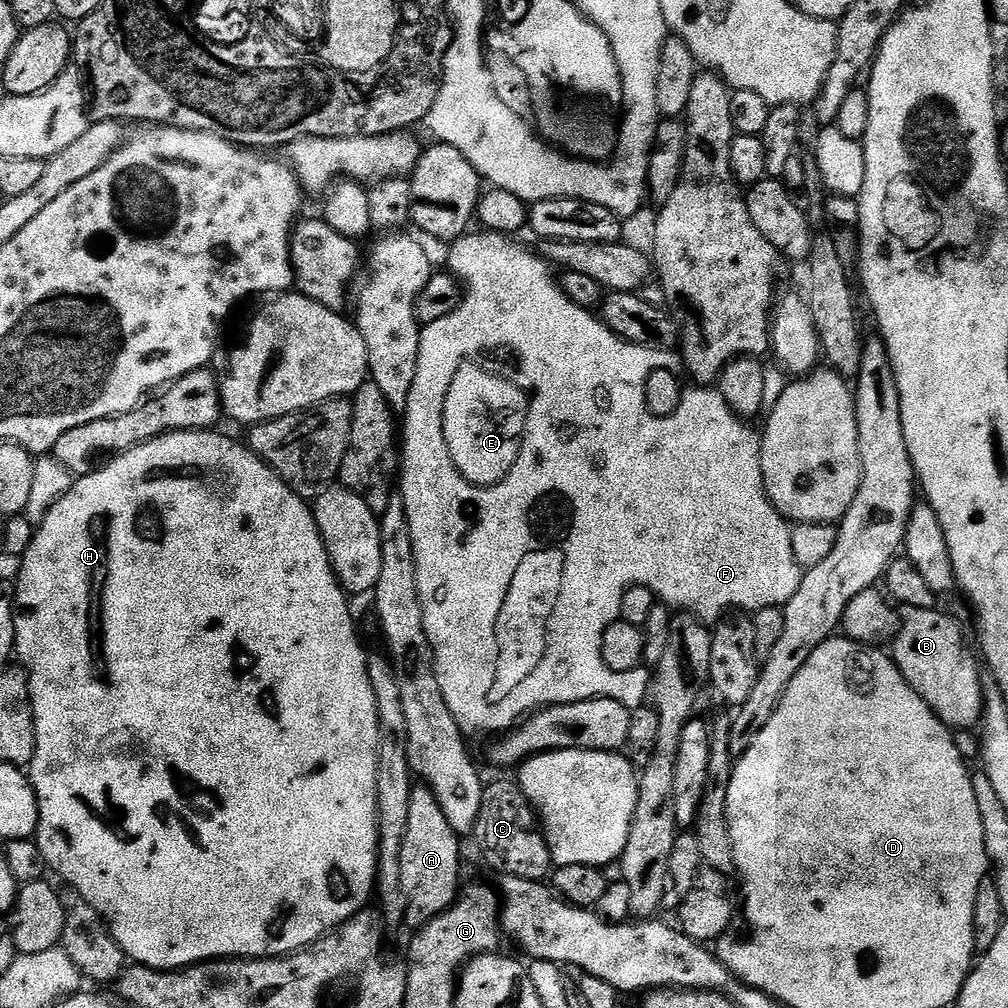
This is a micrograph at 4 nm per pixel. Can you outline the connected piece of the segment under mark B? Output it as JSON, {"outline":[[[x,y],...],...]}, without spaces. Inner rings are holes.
{"outline":[[[901,607],[898,612],[898,628],[900,633],[896,641],[890,647],[890,655],[896,664],[896,669],[902,674],[902,678],[912,687],[914,694],[930,706],[930,710],[947,724],[949,729],[975,729],[981,723],[984,715],[984,695],[980,685],[981,669],[976,669],[968,648],[964,645],[964,636],[952,625],[952,620],[942,613],[936,612],[935,607],[931,608],[906,608]]]}

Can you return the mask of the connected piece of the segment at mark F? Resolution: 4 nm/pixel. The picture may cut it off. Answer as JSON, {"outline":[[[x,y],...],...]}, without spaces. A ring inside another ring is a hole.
{"outline":[[[485,231],[484,236],[472,236],[473,234],[465,234],[451,245],[452,253],[448,256],[447,271],[451,272],[461,285],[466,289],[463,293],[460,304],[450,314],[446,314],[446,318],[438,318],[438,322],[423,325],[420,334],[420,345],[418,346],[418,356],[416,358],[416,369],[414,370],[414,378],[410,386],[409,394],[405,399],[402,409],[404,415],[404,424],[402,420],[402,459],[398,464],[398,488],[400,484],[399,499],[403,501],[405,518],[408,521],[408,534],[412,542],[412,563],[415,565],[415,589],[419,596],[419,605],[421,610],[421,618],[424,619],[424,633],[428,639],[428,649],[432,651],[432,667],[436,670],[436,678],[438,686],[442,692],[442,698],[446,698],[446,706],[450,706],[450,714],[454,714],[454,718],[458,722],[460,731],[465,734],[471,732],[496,732],[495,734],[503,734],[510,728],[516,727],[517,723],[529,714],[541,709],[549,708],[551,704],[569,704],[570,702],[582,702],[583,700],[597,700],[598,698],[610,698],[614,702],[622,702],[622,706],[626,706],[629,710],[645,707],[646,701],[650,696],[650,676],[643,667],[634,669],[633,672],[615,672],[610,670],[610,666],[606,666],[606,662],[602,662],[600,657],[600,639],[606,630],[606,626],[610,626],[615,620],[620,619],[620,599],[625,588],[631,588],[637,584],[646,590],[652,592],[653,597],[661,605],[667,606],[672,610],[683,610],[687,615],[696,617],[701,622],[716,622],[721,619],[720,616],[727,608],[741,608],[744,612],[755,614],[761,612],[764,608],[783,609],[790,598],[794,598],[794,594],[800,585],[800,577],[802,570],[798,566],[798,562],[794,558],[794,552],[790,546],[789,521],[785,520],[779,512],[776,511],[774,505],[768,501],[768,495],[764,493],[764,479],[760,473],[760,445],[758,443],[757,433],[752,433],[747,428],[745,421],[737,417],[736,413],[730,411],[728,404],[720,397],[719,391],[712,386],[692,386],[692,389],[685,391],[680,397],[680,404],[668,416],[651,416],[648,408],[644,404],[644,383],[646,378],[652,373],[654,361],[652,361],[651,347],[643,344],[631,344],[622,339],[621,336],[614,335],[598,319],[589,309],[581,308],[575,304],[572,299],[564,293],[563,287],[552,277],[553,269],[539,255],[527,252],[524,248],[519,248],[515,244],[515,239],[509,238],[507,235],[499,232]],[[495,348],[505,348],[508,352],[516,355],[516,376],[521,388],[528,396],[528,415],[524,417],[524,434],[520,438],[520,453],[514,462],[514,466],[506,474],[504,480],[492,485],[490,488],[478,488],[474,484],[468,483],[460,476],[459,470],[452,464],[450,458],[450,450],[444,441],[444,431],[440,425],[440,415],[444,412],[444,399],[448,393],[450,382],[454,378],[458,362],[467,361],[475,352],[492,352]]]}

